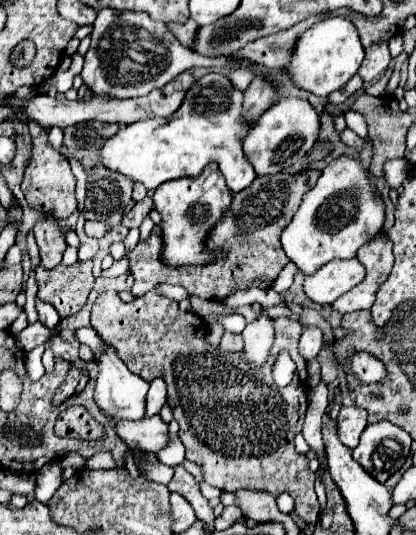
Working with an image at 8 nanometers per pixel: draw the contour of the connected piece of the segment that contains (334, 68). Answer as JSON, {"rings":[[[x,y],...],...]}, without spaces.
{"rings":[[[335,16],[317,22],[297,40],[287,72],[299,88],[305,88],[317,96],[329,96],[331,92],[343,88],[357,74],[363,58],[365,48],[361,44],[355,24],[351,20]]]}

